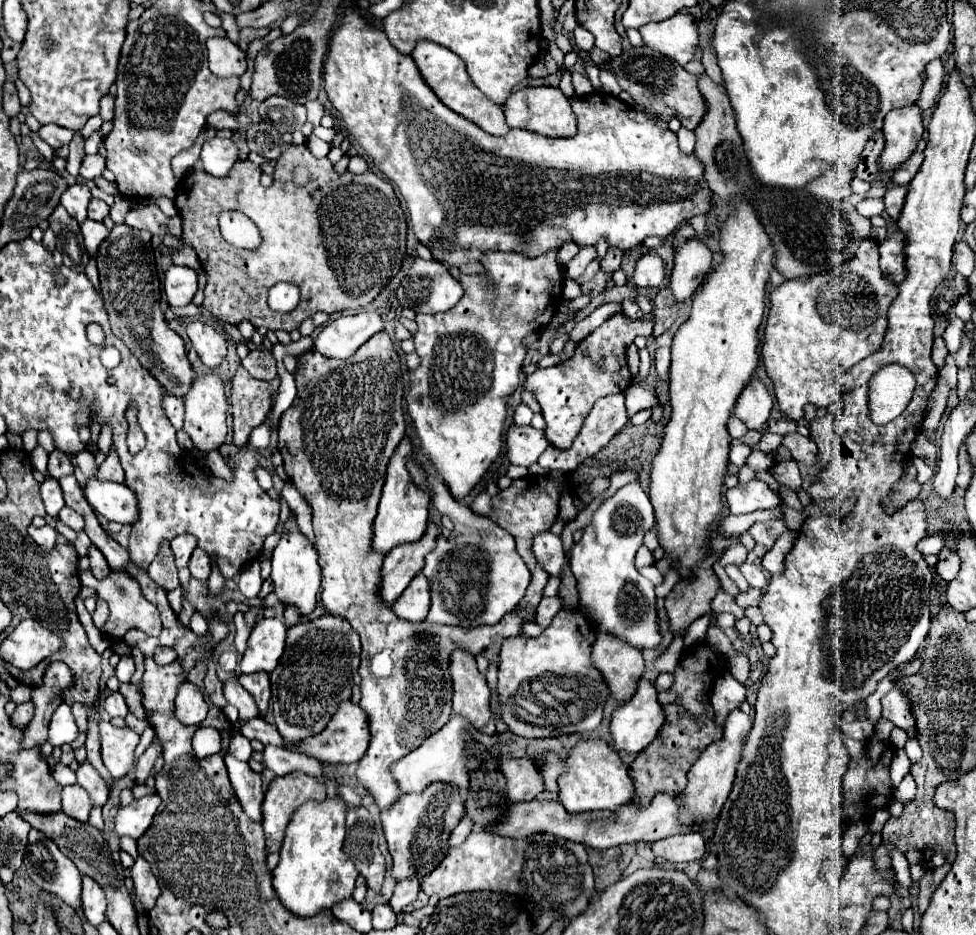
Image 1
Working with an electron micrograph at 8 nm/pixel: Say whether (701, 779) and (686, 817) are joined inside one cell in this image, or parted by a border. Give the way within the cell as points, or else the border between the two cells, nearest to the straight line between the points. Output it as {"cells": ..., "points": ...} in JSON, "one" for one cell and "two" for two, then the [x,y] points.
{"cells":"one","points":[[693,798]]}

